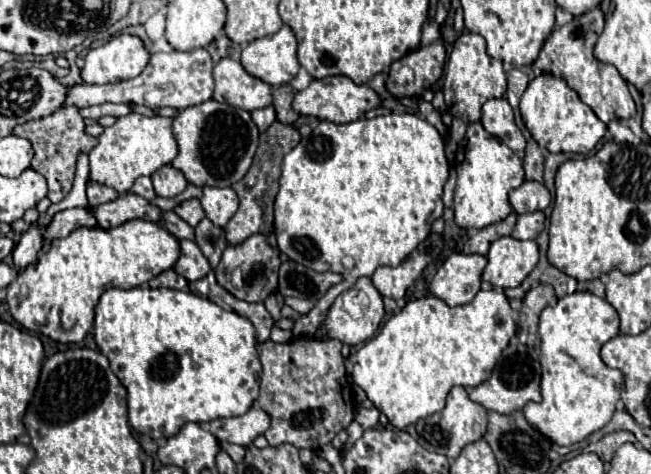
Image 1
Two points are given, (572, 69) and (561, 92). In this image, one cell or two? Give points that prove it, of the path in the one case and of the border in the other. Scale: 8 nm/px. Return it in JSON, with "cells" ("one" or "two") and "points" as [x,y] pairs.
{"cells":"two","points":[[539,75],[549,74],[564,79],[567,85],[579,94],[581,101],[588,105],[603,123],[607,124]]}

